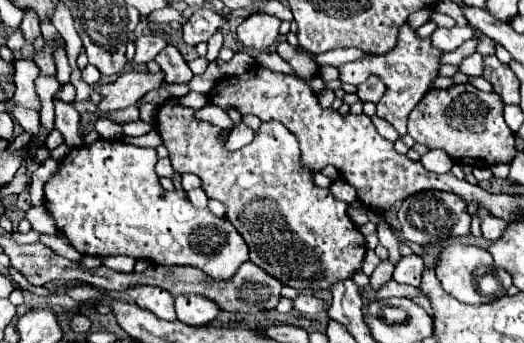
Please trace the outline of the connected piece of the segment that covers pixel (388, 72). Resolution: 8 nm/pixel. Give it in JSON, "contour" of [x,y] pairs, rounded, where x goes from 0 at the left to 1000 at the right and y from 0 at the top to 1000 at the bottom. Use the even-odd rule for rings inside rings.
{"contour":[[[777,70],[765,76],[765,99],[758,111],[758,134],[735,163],[708,163],[685,181],[658,181],[647,192],[647,233],[653,242],[683,251],[700,233],[704,216],[719,216],[739,251],[731,286],[723,292],[723,344],[735,344],[761,391],[777,385],[777,338],[796,309],[796,297],[823,257],[823,239],[834,227],[838,204],[838,146],[823,134],[819,111],[796,111],[792,87]]]}

